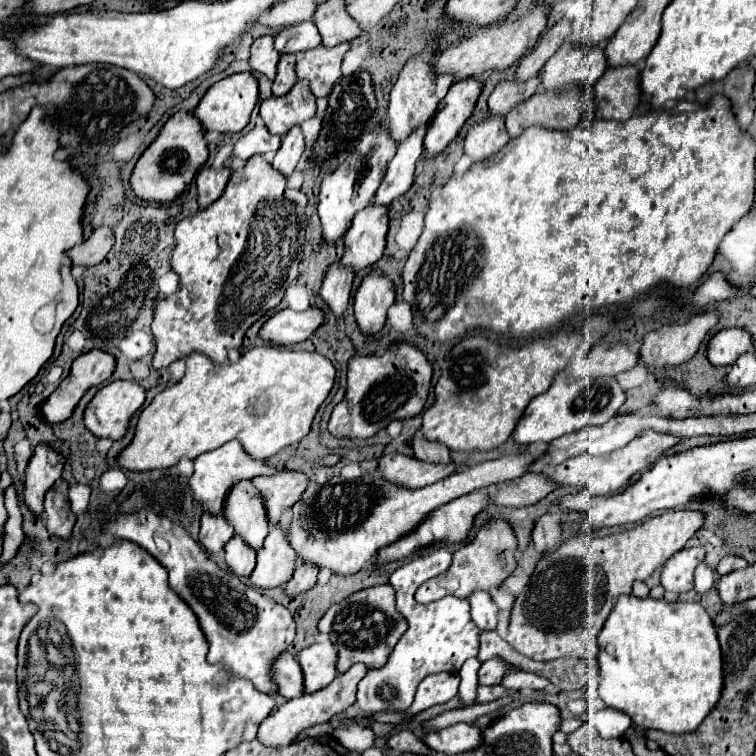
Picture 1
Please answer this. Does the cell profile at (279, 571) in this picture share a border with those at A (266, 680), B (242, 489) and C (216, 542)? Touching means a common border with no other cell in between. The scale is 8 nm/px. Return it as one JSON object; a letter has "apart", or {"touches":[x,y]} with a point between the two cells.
{"A":{"touches":[252,585]},"B":{"touches":[264,539]},"C":"apart"}

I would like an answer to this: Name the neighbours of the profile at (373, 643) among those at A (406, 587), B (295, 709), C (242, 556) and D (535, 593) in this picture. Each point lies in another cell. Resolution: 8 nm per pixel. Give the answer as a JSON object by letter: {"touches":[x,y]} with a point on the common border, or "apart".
{"A":{"touches":[402,635]},"B":{"touches":[356,663]},"C":"apart","D":"apart"}

